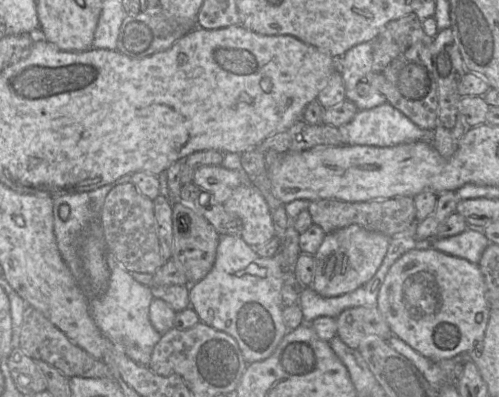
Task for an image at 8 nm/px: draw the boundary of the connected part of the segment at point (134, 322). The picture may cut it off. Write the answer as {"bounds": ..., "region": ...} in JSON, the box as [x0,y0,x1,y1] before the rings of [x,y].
{"bounds":[89,249,162,366],"region":[[[108,249],[106,262],[110,271],[109,286],[104,295],[89,299],[90,314],[100,332],[118,351],[123,351],[137,364],[148,366],[152,351],[162,336],[149,319],[150,304],[154,298],[151,288],[136,281]]]}

